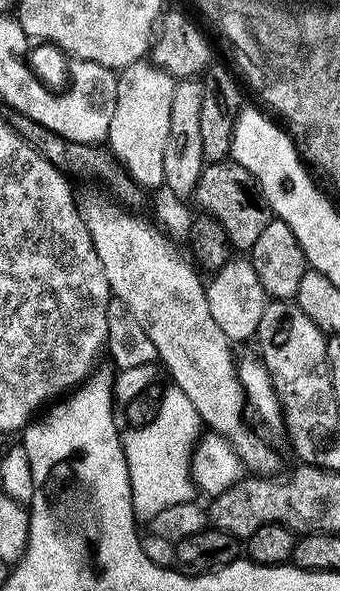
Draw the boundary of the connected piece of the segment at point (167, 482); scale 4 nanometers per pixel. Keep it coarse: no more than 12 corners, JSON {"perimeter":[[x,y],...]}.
{"perimeter":[[172,384],[157,416],[125,430],[138,521],[194,499],[202,430]]}

